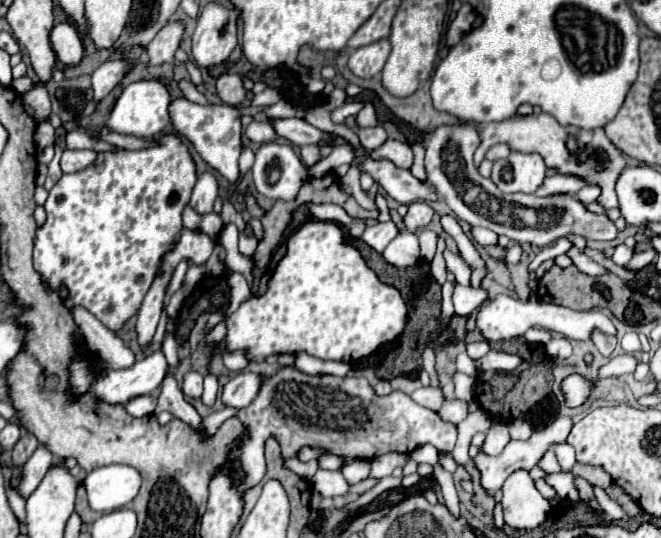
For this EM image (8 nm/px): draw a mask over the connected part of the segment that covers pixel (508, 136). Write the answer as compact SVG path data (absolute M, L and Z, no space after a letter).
M531 114L531 116L513 116L513 118L503 120L503 122L485 124L479 132L479 138L481 138L481 144L474 154L474 162L477 167L491 146L505 142L511 146L511 150L517 150L523 154L537 152L543 158L545 166L555 168L559 174L571 174L571 176L581 178L589 186L599 186L601 194L599 194L597 202L605 210L619 208L615 184L617 184L617 178L623 172L623 168L627 166L627 160L625 160L623 152L605 136L603 128L581 130L575 126L561 126L549 114L539 114L539 116Z

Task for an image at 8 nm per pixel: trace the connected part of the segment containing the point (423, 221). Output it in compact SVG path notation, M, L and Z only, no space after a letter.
M413 202L409 204L409 212L405 216L405 226L409 232L417 232L425 228L433 218L433 208L427 202Z

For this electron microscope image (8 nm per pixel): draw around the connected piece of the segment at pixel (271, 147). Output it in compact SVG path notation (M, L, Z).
M267 142L255 154L251 176L259 194L271 200L293 200L309 172L299 154L291 152L291 144Z

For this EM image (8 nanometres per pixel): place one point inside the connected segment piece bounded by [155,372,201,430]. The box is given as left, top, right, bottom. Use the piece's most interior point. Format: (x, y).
(170, 398)

